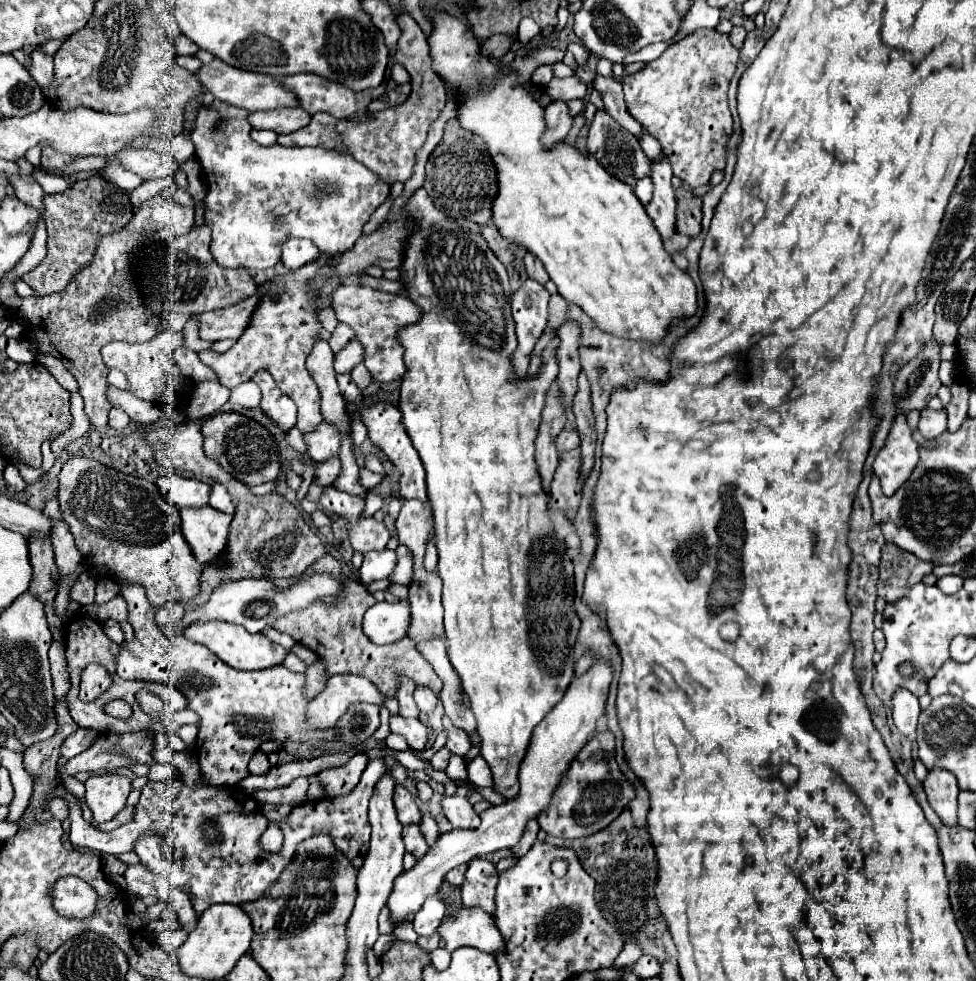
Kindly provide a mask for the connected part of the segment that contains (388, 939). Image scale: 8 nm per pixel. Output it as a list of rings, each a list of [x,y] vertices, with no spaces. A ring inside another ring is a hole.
[[[393,933],[381,934],[373,946],[373,951],[379,957],[383,956],[397,941]]]

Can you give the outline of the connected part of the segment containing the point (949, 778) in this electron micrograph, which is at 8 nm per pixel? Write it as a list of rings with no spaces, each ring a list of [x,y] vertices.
[[[929,770],[923,782],[927,800],[945,826],[957,826],[957,778],[947,770]]]

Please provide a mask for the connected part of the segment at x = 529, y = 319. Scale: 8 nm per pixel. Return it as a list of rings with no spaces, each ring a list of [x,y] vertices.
[[[525,280],[523,286],[513,294],[511,306],[513,306],[513,320],[515,320],[515,332],[519,346],[513,354],[513,366],[519,378],[527,374],[529,356],[539,340],[543,328],[547,326],[547,302],[549,292],[535,280]]]

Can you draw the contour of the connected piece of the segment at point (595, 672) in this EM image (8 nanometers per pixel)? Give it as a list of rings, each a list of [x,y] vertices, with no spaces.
[[[595,662],[581,678],[573,680],[563,696],[563,700],[535,726],[531,744],[527,748],[527,754],[521,762],[519,770],[519,794],[515,800],[509,800],[501,806],[491,806],[489,810],[481,812],[481,826],[477,830],[451,830],[439,834],[439,842],[415,862],[411,870],[403,870],[395,882],[393,890],[387,900],[387,908],[391,914],[391,924],[397,928],[399,924],[407,922],[409,914],[417,914],[423,906],[423,902],[439,892],[439,886],[443,882],[443,876],[453,870],[459,864],[469,862],[471,858],[485,856],[503,848],[513,848],[519,838],[523,836],[523,830],[527,822],[535,820],[549,804],[555,794],[555,788],[559,786],[565,770],[569,770],[571,762],[575,760],[577,752],[587,744],[589,736],[595,732],[595,722],[605,712],[605,702],[609,694],[609,684],[613,678],[613,670],[607,662]]]

